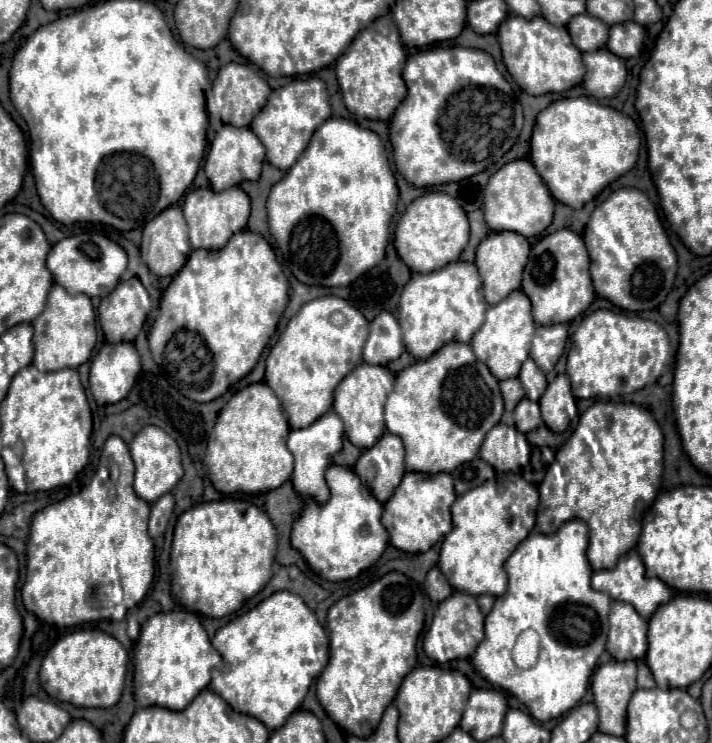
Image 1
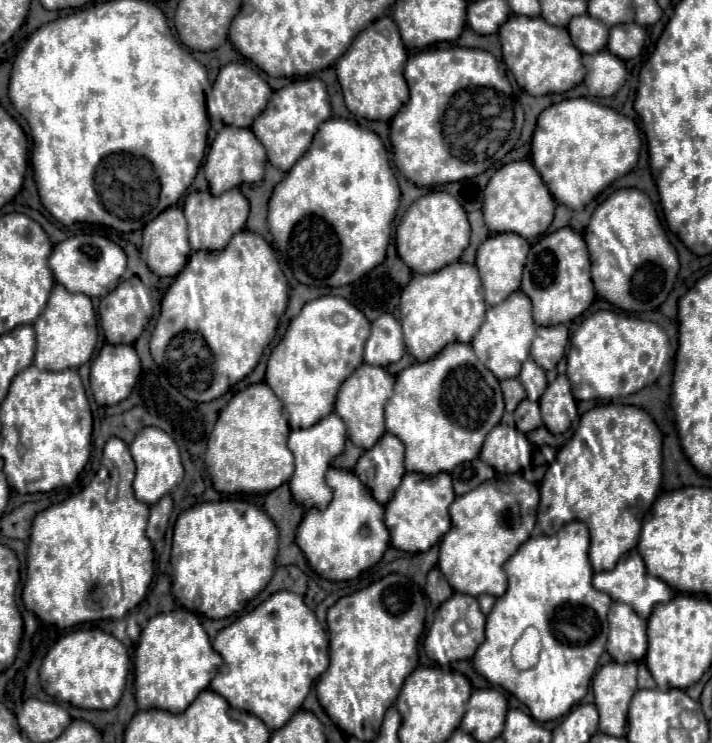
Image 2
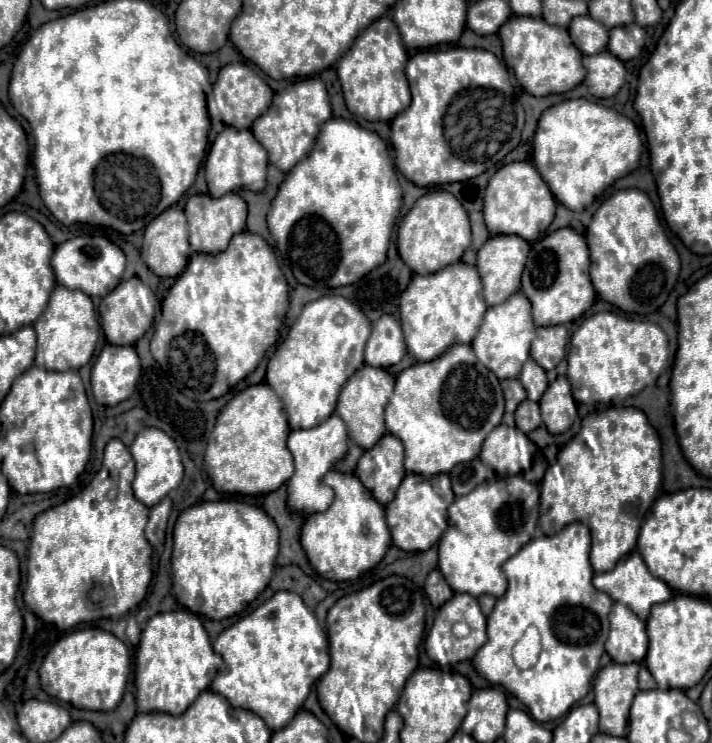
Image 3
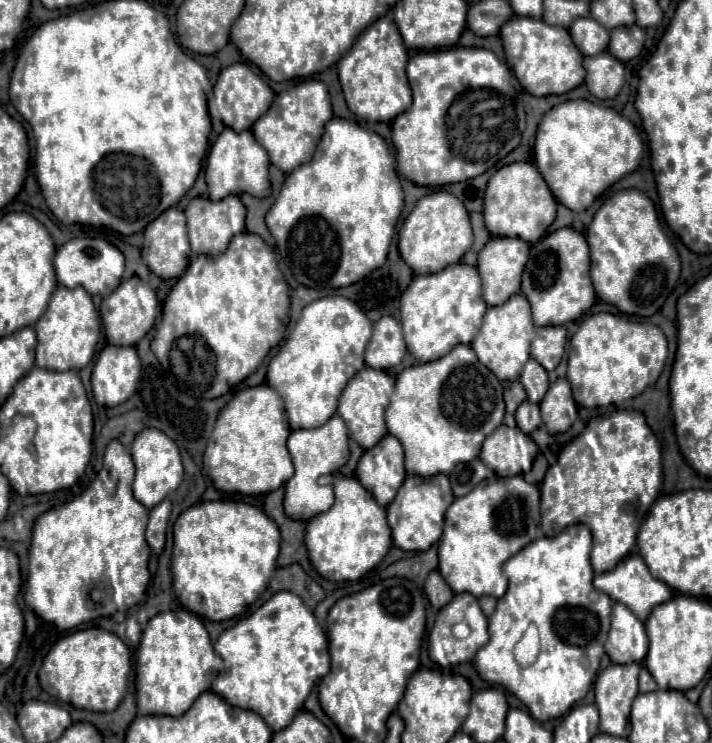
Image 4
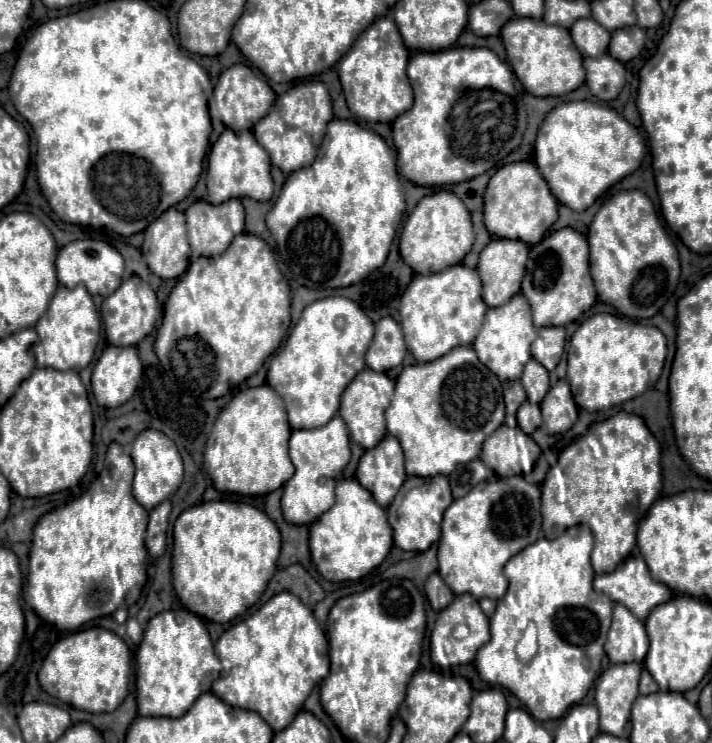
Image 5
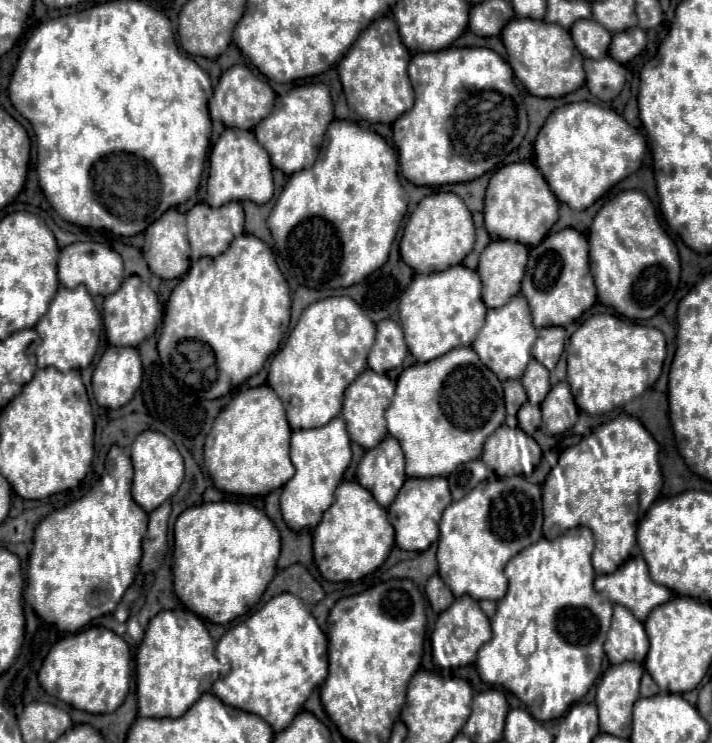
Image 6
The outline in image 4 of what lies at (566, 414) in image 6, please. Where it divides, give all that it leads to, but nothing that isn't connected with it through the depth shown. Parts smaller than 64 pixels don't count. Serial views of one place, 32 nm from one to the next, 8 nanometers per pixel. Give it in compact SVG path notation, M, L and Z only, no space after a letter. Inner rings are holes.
M558 378L540 402L542 420L550 434L566 432L578 418L577 407L570 392L570 382Z

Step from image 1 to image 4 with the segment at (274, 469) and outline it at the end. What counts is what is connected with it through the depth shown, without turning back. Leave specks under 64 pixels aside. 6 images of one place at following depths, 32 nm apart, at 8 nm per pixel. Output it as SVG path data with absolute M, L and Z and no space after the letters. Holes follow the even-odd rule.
M268 384L240 390L218 414L218 420L214 424L212 436L204 452L204 470L212 478L214 488L220 492L228 492L228 494L236 492L236 494L246 494L246 496L274 492L276 488L286 484L294 474L294 464L286 448L288 436L290 436L290 426L286 420L284 402L276 394L276 390L272 390Z

